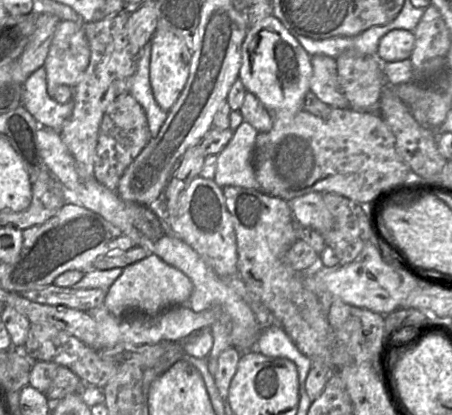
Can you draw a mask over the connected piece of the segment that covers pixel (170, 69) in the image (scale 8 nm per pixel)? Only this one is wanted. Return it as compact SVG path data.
M156 30L150 45L153 95L158 105L168 112L187 82L192 53L180 37L165 30Z

